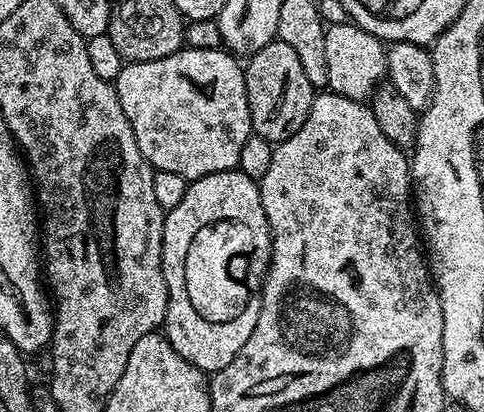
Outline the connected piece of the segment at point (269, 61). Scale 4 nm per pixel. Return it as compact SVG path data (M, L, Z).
M277 40L264 44L260 52L249 55L244 73L251 131L272 144L296 136L296 132L300 132L300 124L308 120L308 108L312 108L316 87L304 73L304 67L300 65L295 50Z

